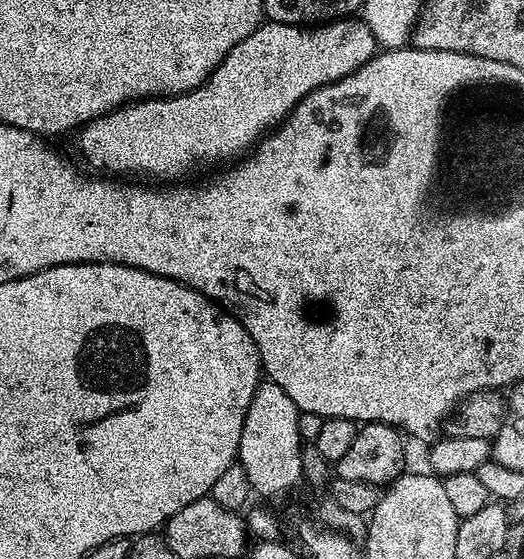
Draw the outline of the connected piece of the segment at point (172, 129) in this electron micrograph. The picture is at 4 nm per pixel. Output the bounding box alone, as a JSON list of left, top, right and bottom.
[77,18,376,182]

